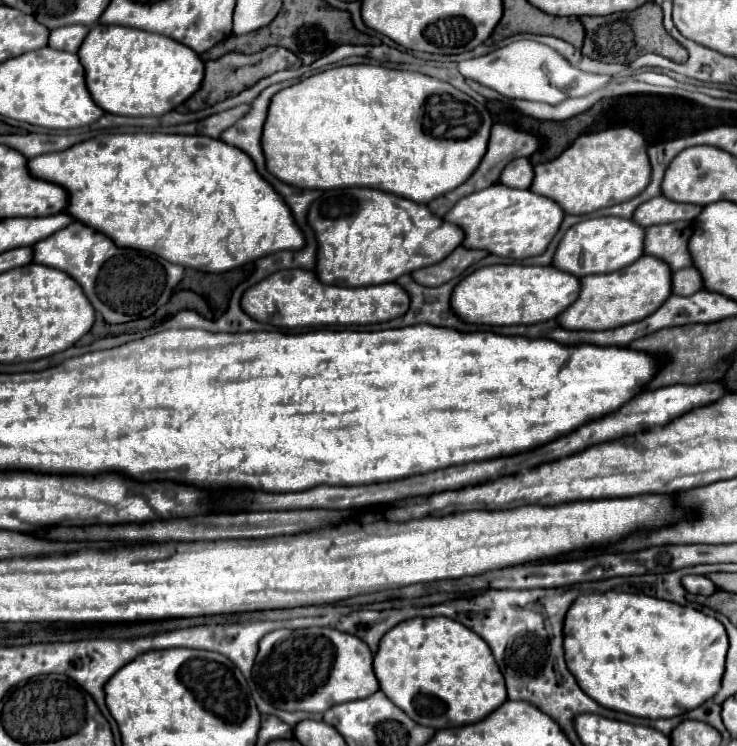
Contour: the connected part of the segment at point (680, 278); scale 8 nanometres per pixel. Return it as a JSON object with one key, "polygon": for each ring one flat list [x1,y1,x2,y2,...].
{"polygon":[[694,267,680,269,680,271,672,273,672,295,688,297,700,289,702,289,702,279]]}

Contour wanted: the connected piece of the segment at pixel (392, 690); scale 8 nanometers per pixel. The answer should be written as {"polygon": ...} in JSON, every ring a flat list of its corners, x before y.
{"polygon":[[414,617,380,639,374,673,384,695,416,723,446,729,484,719,506,701,504,677,488,643,448,617]]}

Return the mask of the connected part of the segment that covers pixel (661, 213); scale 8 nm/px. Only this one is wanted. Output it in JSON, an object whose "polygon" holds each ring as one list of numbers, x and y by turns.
{"polygon":[[654,197,646,203,642,203,636,213,632,215,632,221,636,221,640,227,660,225,660,223,676,223,676,221,694,221,702,207,688,205,688,203,674,203,666,197]]}

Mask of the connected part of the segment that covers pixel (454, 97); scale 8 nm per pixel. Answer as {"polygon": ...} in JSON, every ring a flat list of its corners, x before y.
{"polygon":[[348,65,348,67,334,67,322,73,316,73,296,85,290,85,276,93,272,97,268,117,264,123,264,133,262,133,262,149,264,157,268,163,268,171,278,177,286,185,296,185,300,189,346,189,346,187,372,187,372,189,382,189,384,193,392,193,404,199,410,199,414,203,428,203,458,185,462,185,474,171,476,165,482,161,490,137,490,113,486,111,484,105,468,97,466,93,458,91,450,83,438,81,434,77,422,75,422,73,412,73,412,71,396,71,396,69,384,69,384,67,374,67,374,65]]}

